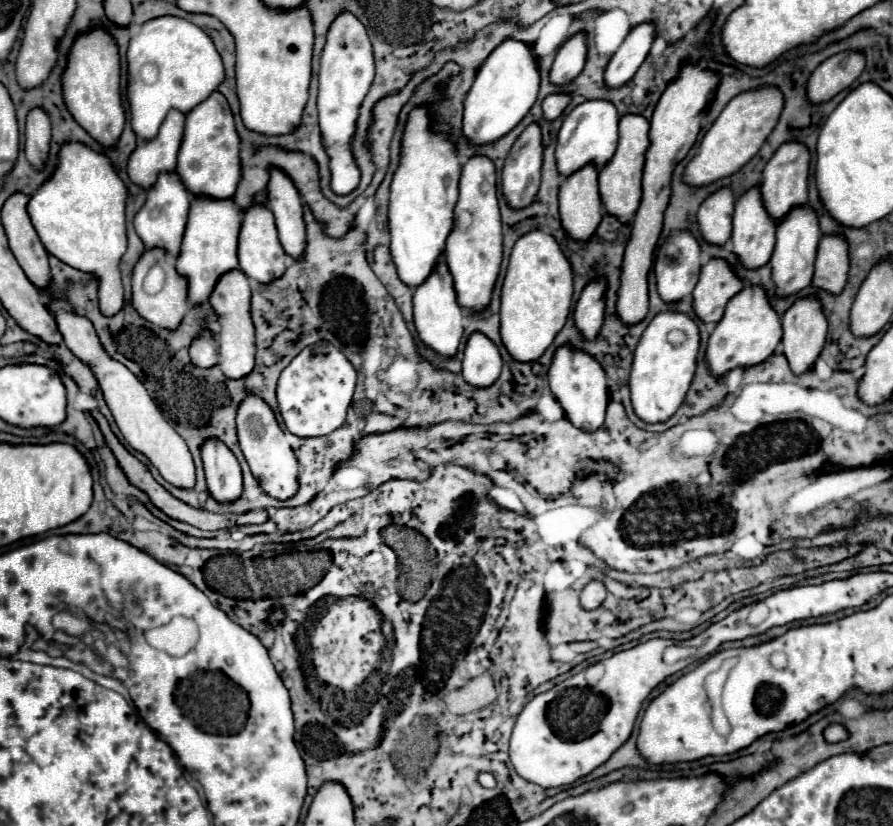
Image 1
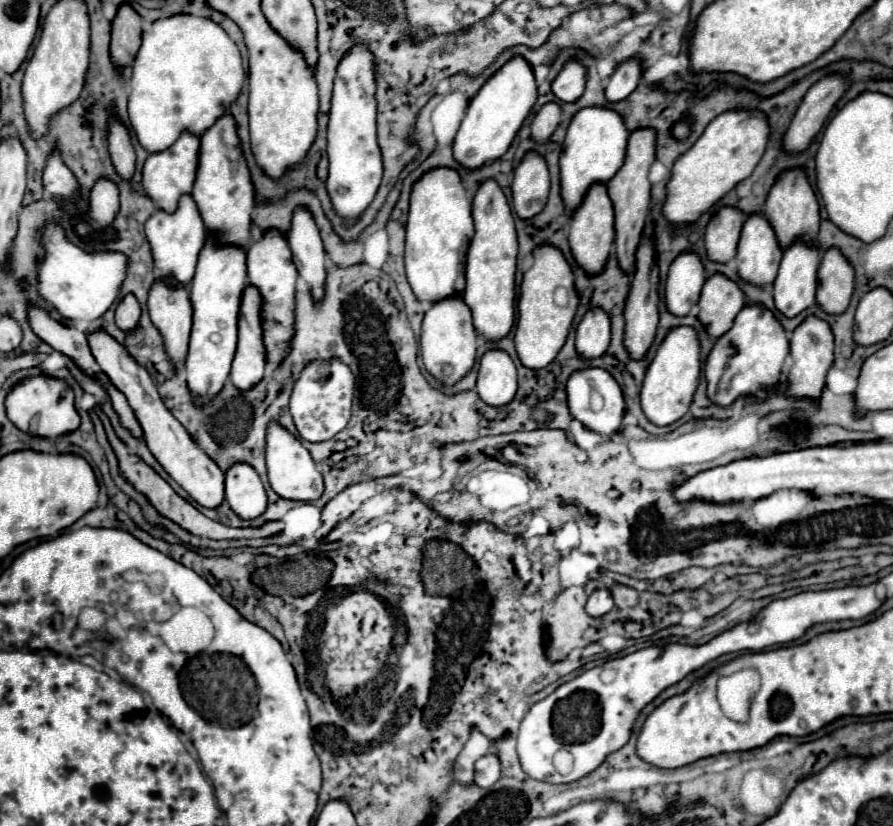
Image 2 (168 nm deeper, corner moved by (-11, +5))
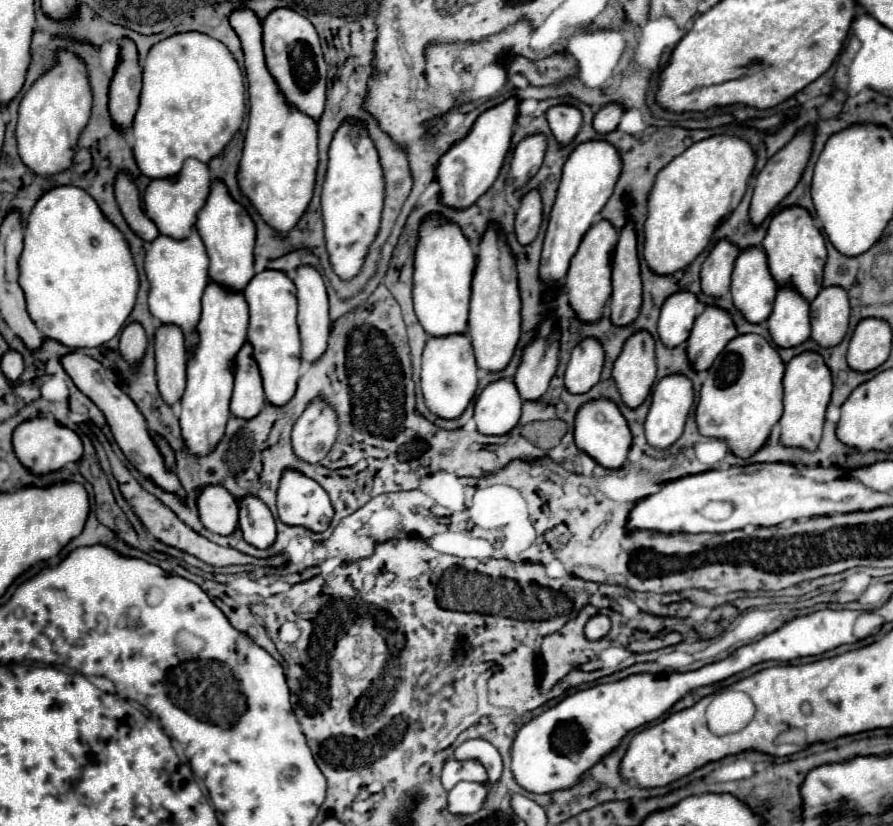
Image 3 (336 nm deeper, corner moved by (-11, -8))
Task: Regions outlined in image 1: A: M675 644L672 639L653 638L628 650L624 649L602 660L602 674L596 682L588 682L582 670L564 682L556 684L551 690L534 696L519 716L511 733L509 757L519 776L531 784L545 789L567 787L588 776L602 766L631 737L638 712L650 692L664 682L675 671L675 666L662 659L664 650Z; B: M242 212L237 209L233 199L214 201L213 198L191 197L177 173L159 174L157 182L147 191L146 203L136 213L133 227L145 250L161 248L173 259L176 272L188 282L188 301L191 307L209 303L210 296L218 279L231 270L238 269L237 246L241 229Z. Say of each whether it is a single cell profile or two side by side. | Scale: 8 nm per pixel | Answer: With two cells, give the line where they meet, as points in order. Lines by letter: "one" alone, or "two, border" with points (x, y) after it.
A: one
B: two, border (191, 197), (179, 254), (173, 259)

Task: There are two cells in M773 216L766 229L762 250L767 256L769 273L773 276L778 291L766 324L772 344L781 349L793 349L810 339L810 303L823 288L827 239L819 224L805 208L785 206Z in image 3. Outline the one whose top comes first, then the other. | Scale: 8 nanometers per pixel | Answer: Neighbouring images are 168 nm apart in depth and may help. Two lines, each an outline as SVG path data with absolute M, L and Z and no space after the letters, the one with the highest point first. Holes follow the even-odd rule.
M785 206L770 220L762 250L767 256L769 273L778 289L792 288L807 302L812 302L823 288L824 266L827 263L826 237L816 220L799 206Z
M792 288L778 289L766 324L772 344L781 349L793 349L810 339L810 302Z

